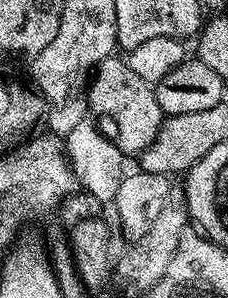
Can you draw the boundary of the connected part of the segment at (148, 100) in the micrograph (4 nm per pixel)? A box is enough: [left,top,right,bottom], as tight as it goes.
[88,54,164,158]

